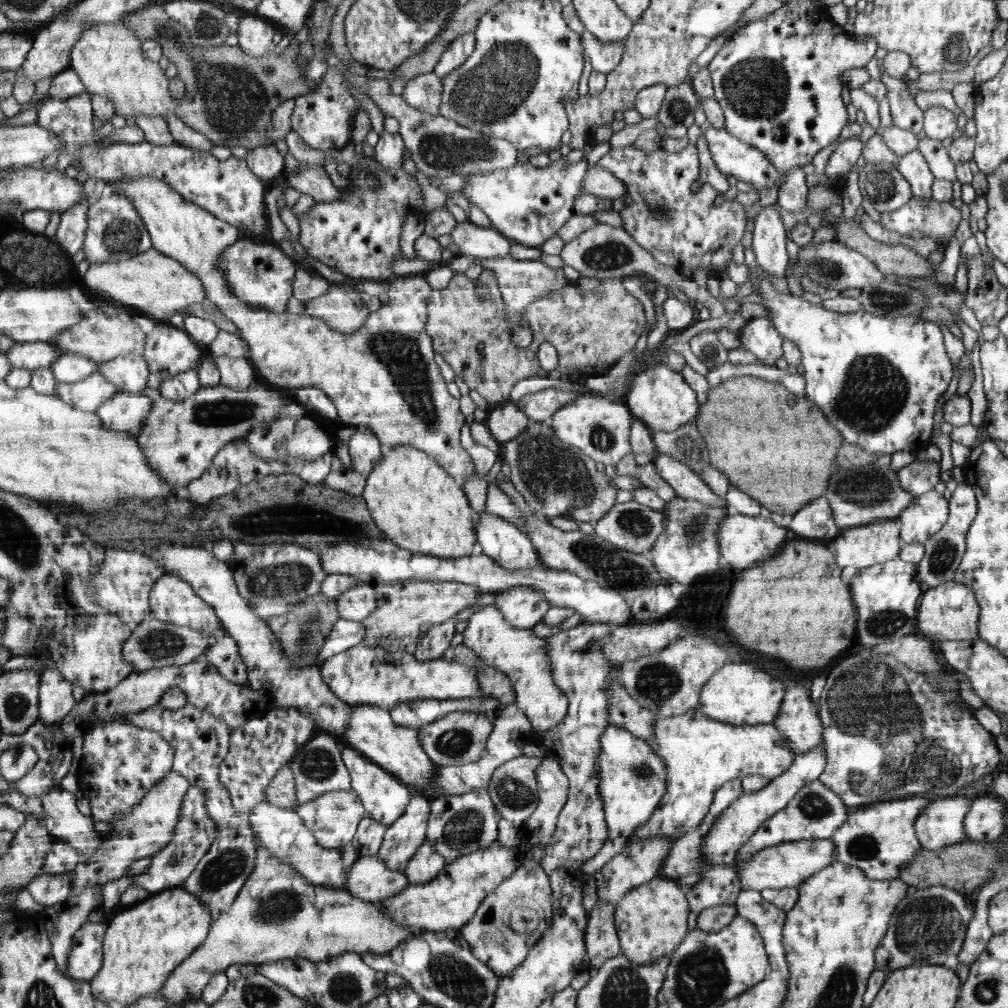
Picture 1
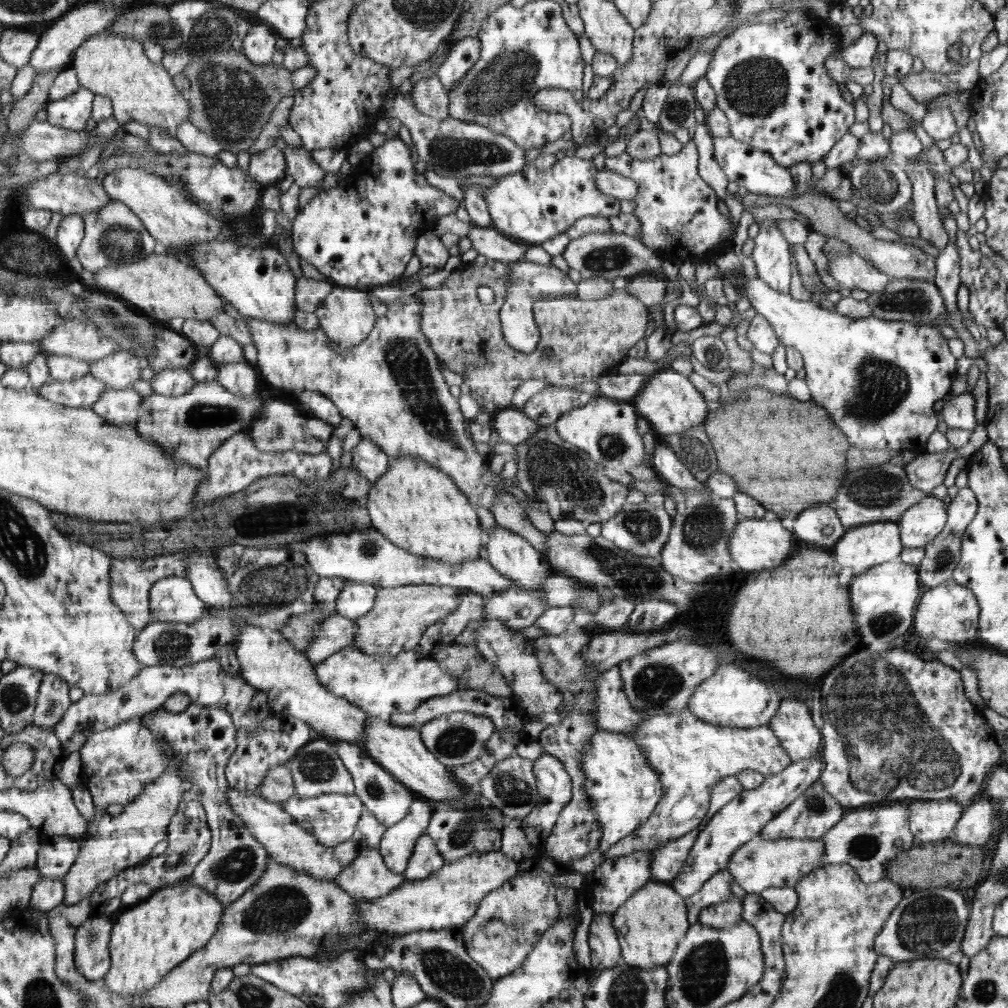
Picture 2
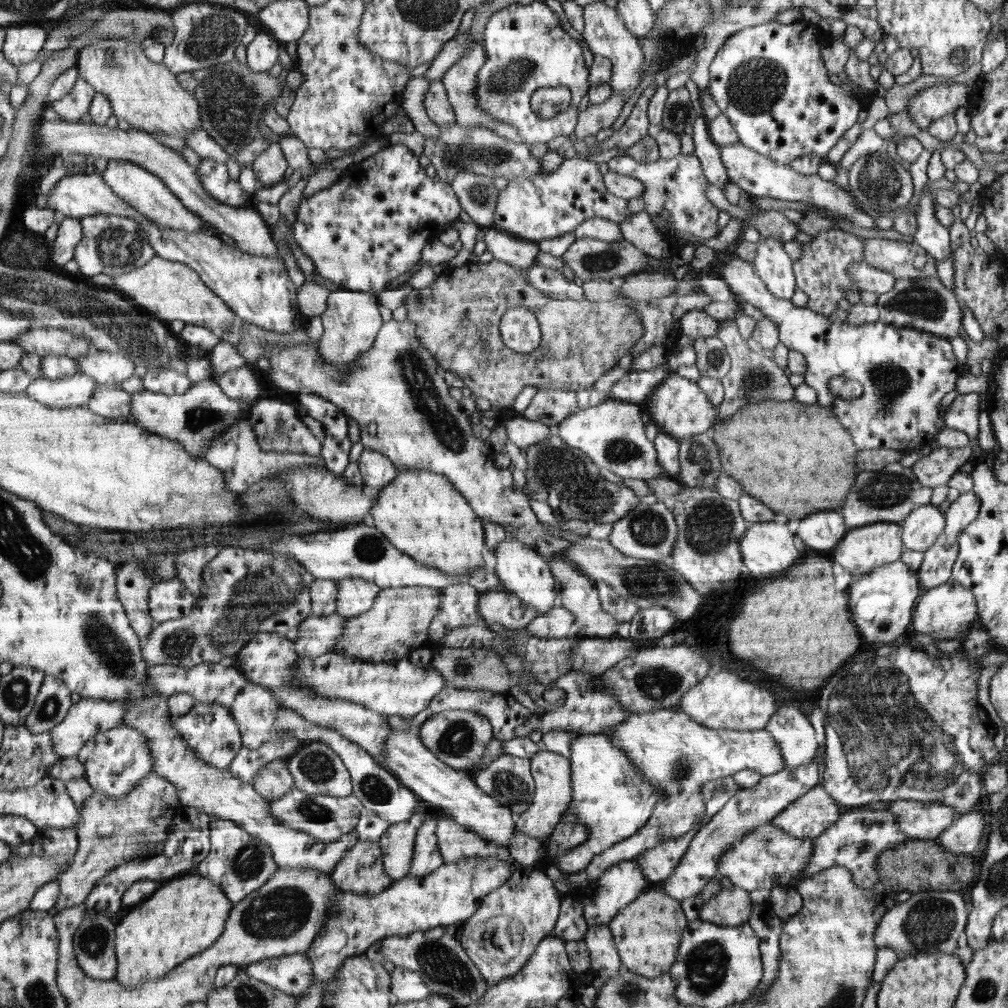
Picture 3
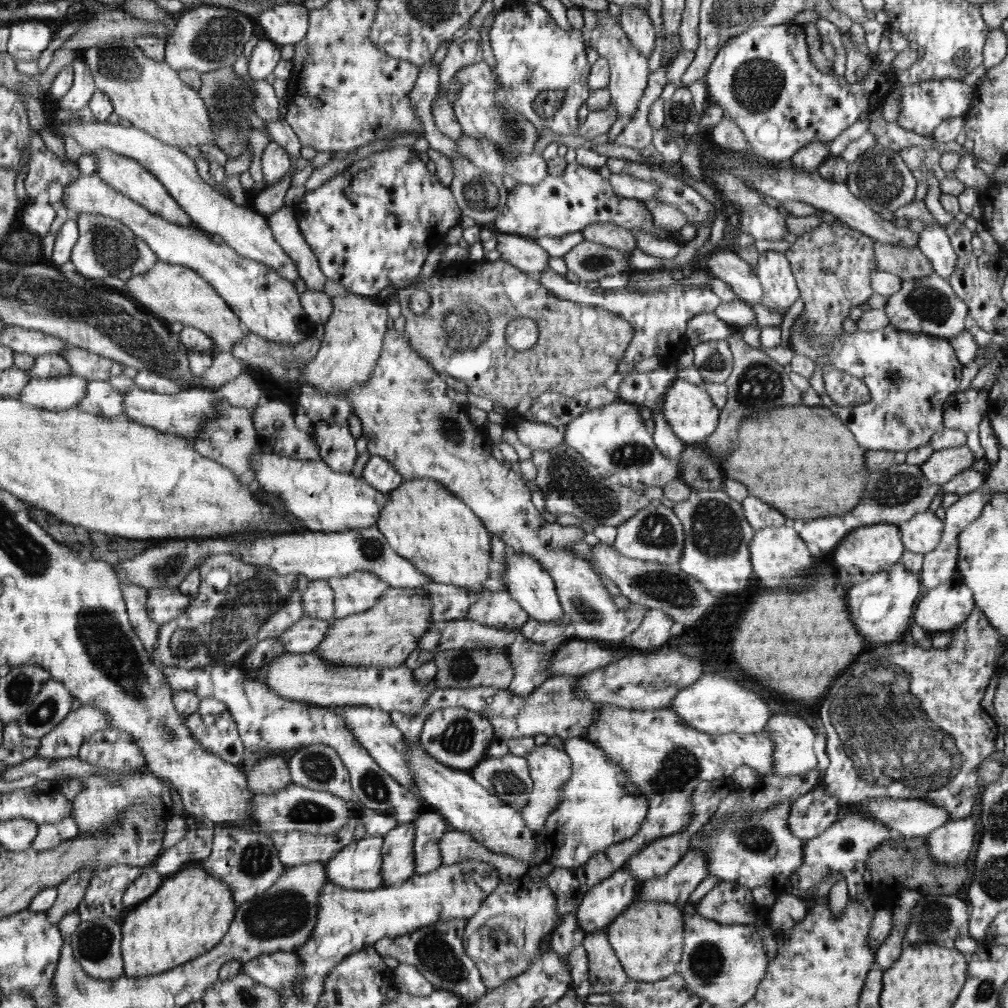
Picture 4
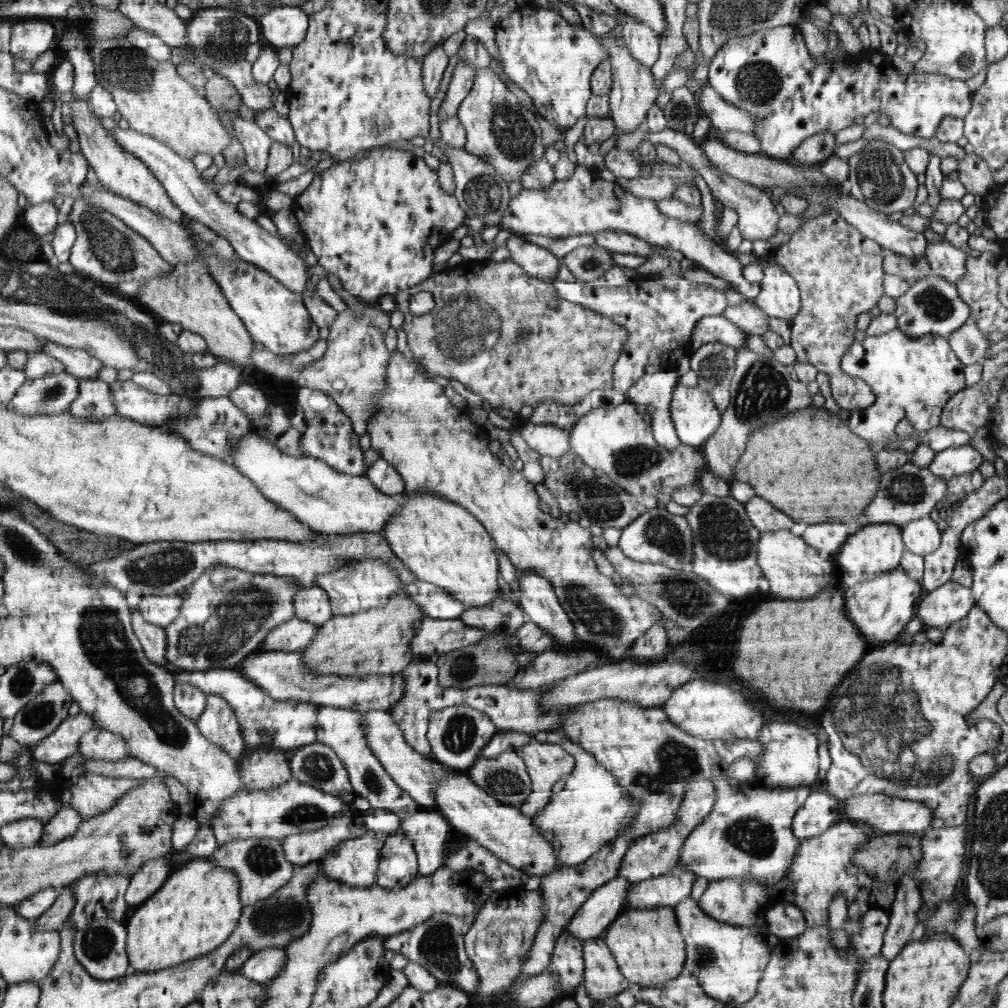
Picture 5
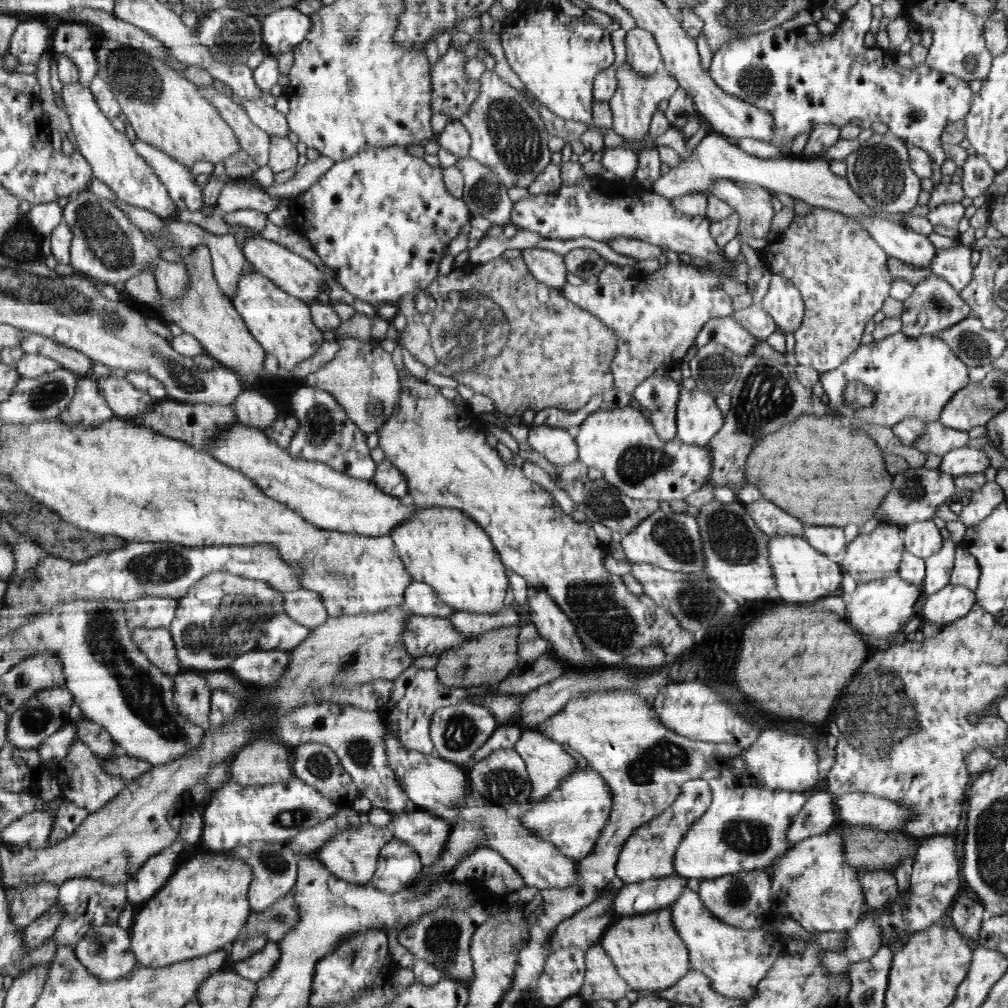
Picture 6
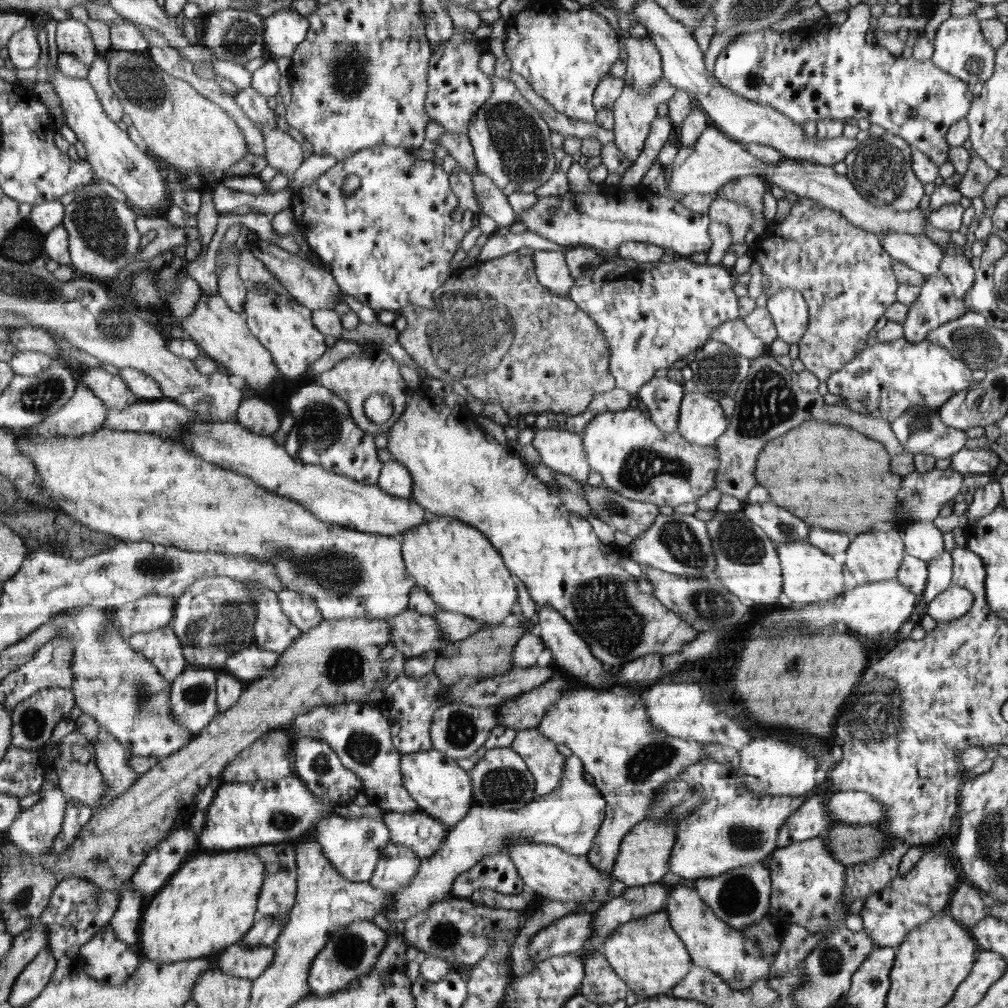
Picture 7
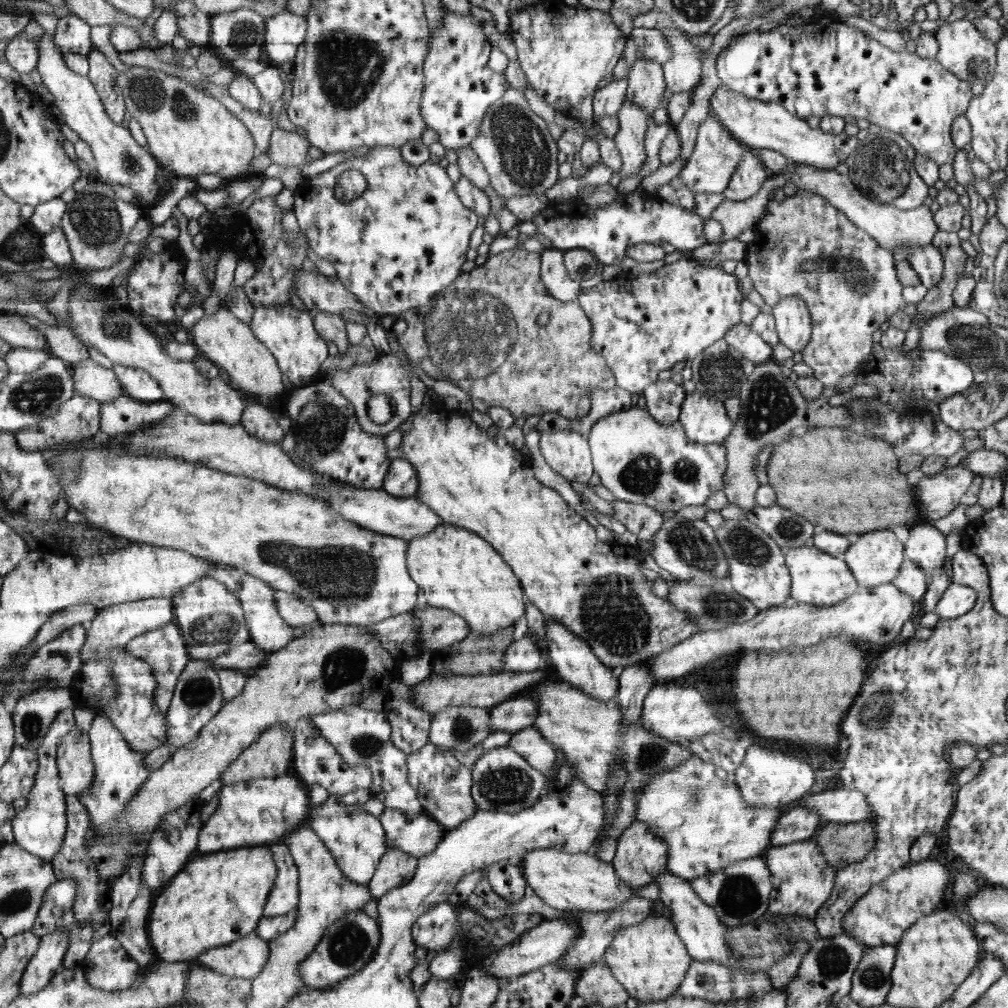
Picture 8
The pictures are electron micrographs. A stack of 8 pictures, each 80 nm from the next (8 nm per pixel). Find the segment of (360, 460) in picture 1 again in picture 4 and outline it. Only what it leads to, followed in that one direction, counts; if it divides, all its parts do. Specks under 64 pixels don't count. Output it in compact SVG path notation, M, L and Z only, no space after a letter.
M372 455L364 466L362 478L385 495L393 493L405 480L388 459Z

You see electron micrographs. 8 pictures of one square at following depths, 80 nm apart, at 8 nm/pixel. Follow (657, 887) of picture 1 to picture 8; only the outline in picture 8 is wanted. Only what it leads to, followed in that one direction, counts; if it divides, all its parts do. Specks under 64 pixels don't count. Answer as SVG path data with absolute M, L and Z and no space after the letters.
M652 914L640 924L630 926L618 933L617 938L610 944L604 961L613 975L617 977L618 982L621 982L622 986L625 986L625 989L642 1003L666 1000L668 996L672 996L676 988L679 988L678 984L685 980L685 975L689 973L688 966L692 965L692 958L688 956L684 948L684 940L678 936L673 920Z

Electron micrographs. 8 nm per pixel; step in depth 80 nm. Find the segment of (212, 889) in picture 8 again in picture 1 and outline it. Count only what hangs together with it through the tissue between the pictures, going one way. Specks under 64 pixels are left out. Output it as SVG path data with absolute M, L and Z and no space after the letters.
M181 886L153 894L150 899L137 905L126 907L113 920L108 922L102 947L102 968L88 983L92 987L94 998L107 1005L116 1002L122 1006L132 1006L142 997L158 993L179 965L205 944L213 925L208 907Z

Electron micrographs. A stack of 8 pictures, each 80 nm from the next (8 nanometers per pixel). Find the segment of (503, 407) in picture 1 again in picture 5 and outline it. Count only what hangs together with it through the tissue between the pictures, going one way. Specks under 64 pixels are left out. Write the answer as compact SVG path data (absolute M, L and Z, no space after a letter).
M526 421L519 431L528 447L538 452L540 456L564 458L572 450L569 430L553 425L536 425Z

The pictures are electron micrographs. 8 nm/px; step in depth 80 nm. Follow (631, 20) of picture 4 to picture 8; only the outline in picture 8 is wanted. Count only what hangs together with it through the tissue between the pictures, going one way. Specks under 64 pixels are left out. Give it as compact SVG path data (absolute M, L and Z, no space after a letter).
M640 57L634 62L626 79L628 92L625 96L634 105L648 109L651 114L657 108L665 106L666 99L663 94L667 90L662 66L654 61Z

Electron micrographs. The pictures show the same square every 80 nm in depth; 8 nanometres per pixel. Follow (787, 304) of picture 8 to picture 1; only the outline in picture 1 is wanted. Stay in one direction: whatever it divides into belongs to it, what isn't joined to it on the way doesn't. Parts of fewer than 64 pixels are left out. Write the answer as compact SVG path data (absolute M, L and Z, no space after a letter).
M779 204L764 206L754 221L752 250L757 264L774 276L785 276L789 263L786 253L786 228L782 224Z

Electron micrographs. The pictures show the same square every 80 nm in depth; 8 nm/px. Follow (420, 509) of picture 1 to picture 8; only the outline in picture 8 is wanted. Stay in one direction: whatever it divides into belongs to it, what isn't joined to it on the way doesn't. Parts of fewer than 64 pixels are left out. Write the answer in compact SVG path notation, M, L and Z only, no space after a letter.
M448 523L436 526L432 533L425 537L408 540L409 573L417 581L424 600L430 606L454 611L461 615L473 633L492 634L502 629L514 627L517 618L525 614L524 588L515 571L505 562L500 552L486 542L481 535L465 528Z

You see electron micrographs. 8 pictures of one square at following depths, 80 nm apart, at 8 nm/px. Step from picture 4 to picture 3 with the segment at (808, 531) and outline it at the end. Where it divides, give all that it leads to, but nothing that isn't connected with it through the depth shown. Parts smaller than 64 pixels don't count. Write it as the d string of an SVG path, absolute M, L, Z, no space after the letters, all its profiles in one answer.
M816 512L802 518L796 534L816 550L830 550L834 548L840 538L846 534L846 524L842 522L842 516L838 512Z

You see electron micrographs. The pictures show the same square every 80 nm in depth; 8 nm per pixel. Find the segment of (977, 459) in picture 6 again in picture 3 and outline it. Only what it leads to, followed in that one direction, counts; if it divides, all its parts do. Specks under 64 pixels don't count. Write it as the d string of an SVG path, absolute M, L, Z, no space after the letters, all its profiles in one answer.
M970 445L963 448L938 448L920 458L911 467L912 473L920 485L934 489L946 485L958 473L959 466L970 461L971 455Z

